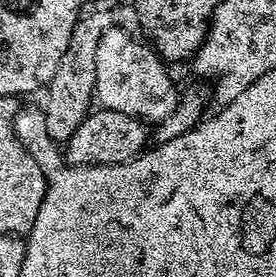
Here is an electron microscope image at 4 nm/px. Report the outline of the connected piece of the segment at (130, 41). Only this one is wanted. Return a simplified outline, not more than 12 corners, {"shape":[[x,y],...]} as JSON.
{"shape":[[117,24],[96,48],[97,105],[165,122],[179,91],[157,50]]}

